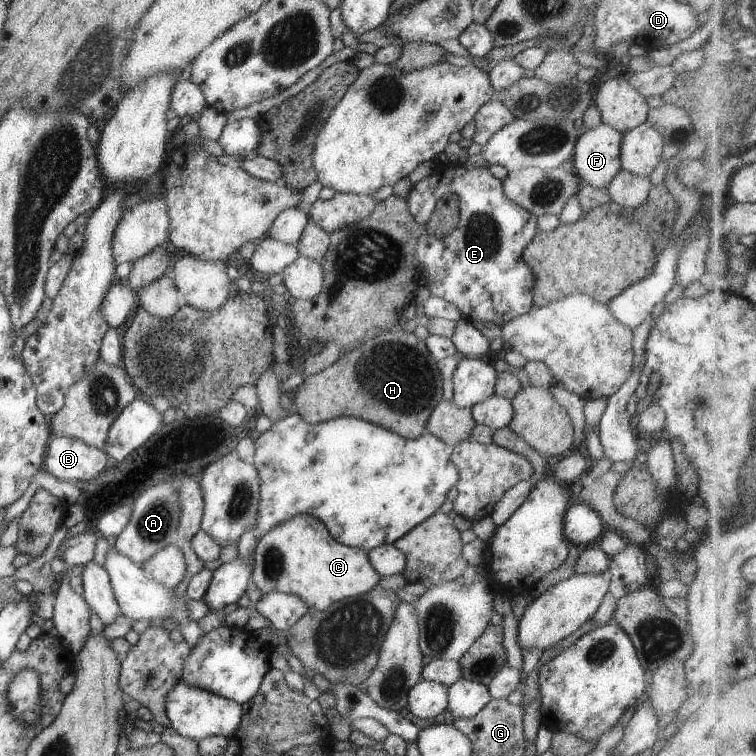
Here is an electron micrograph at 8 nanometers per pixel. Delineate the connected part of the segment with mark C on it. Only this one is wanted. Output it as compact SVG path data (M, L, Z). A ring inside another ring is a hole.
M295 514L259 538L250 575L261 594L293 594L303 604L307 602L305 606L315 612L325 610L333 602L365 594L380 579L379 574L369 566L365 551L339 544L331 538L323 522L309 514Z

